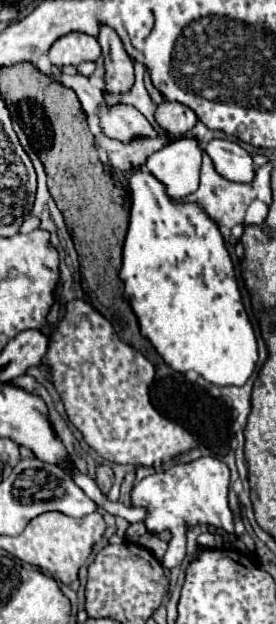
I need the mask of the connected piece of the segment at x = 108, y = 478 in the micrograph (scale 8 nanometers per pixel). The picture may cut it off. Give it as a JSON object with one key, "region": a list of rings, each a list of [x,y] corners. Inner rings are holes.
{"region":[[[99,464],[97,466],[97,474],[95,474],[95,482],[101,488],[101,492],[107,494],[109,488],[111,488],[111,482],[113,482],[113,470],[111,470],[111,466]]]}

